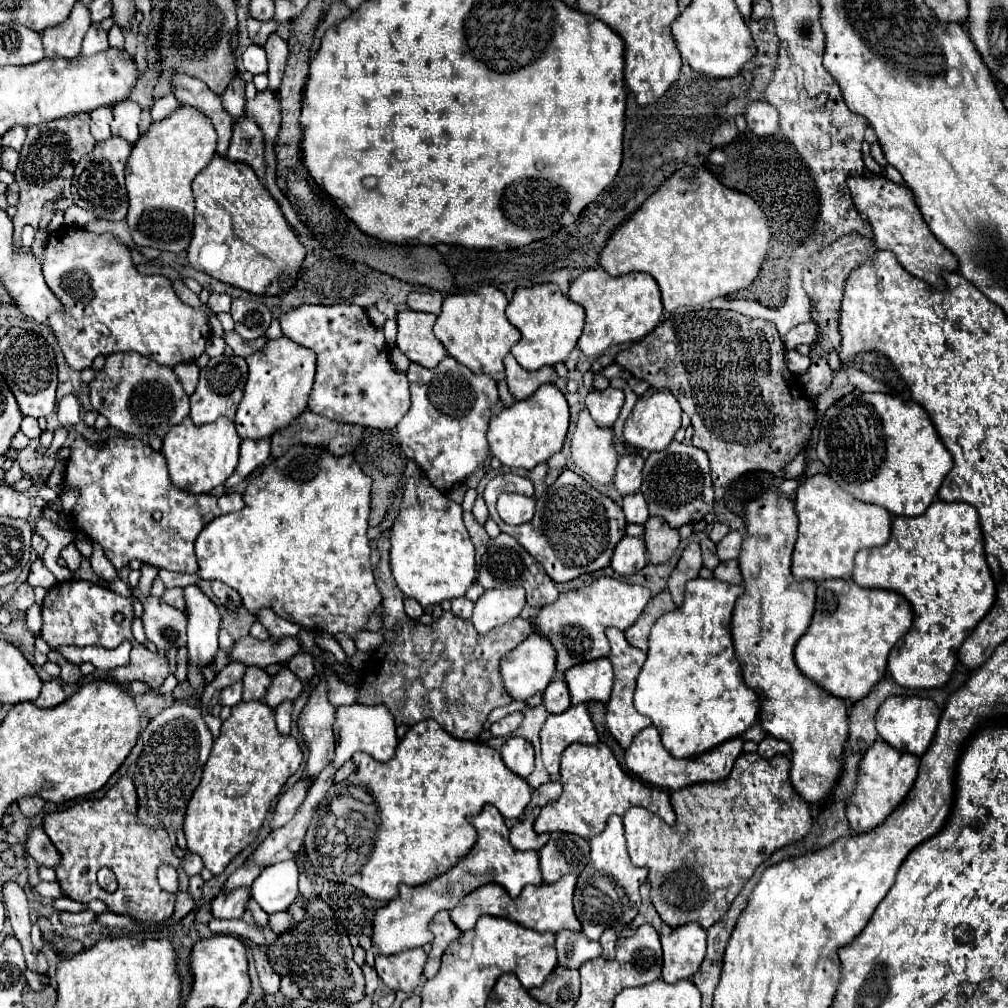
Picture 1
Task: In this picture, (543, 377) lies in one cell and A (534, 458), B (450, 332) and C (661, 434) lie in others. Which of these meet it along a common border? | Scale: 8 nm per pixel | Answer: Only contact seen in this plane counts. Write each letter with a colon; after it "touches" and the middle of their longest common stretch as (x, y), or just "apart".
A: touches (534, 392)
B: touches (503, 365)
C: apart

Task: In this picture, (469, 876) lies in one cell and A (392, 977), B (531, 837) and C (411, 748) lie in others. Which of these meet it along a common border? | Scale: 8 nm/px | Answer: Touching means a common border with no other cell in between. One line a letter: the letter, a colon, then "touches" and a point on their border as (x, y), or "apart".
A: touches (393, 953)
B: touches (516, 847)
C: touches (462, 858)

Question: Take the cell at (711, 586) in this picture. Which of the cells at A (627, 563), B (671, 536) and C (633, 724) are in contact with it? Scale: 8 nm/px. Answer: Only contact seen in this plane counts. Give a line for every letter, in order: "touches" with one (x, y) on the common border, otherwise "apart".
A: apart
B: apart
C: touches (634, 692)

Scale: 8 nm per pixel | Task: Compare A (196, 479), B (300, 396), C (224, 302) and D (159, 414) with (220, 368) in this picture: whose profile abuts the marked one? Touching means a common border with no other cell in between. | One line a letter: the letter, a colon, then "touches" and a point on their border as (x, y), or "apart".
A: touches (209, 422)
B: touches (243, 389)
C: apart
D: touches (189, 405)

